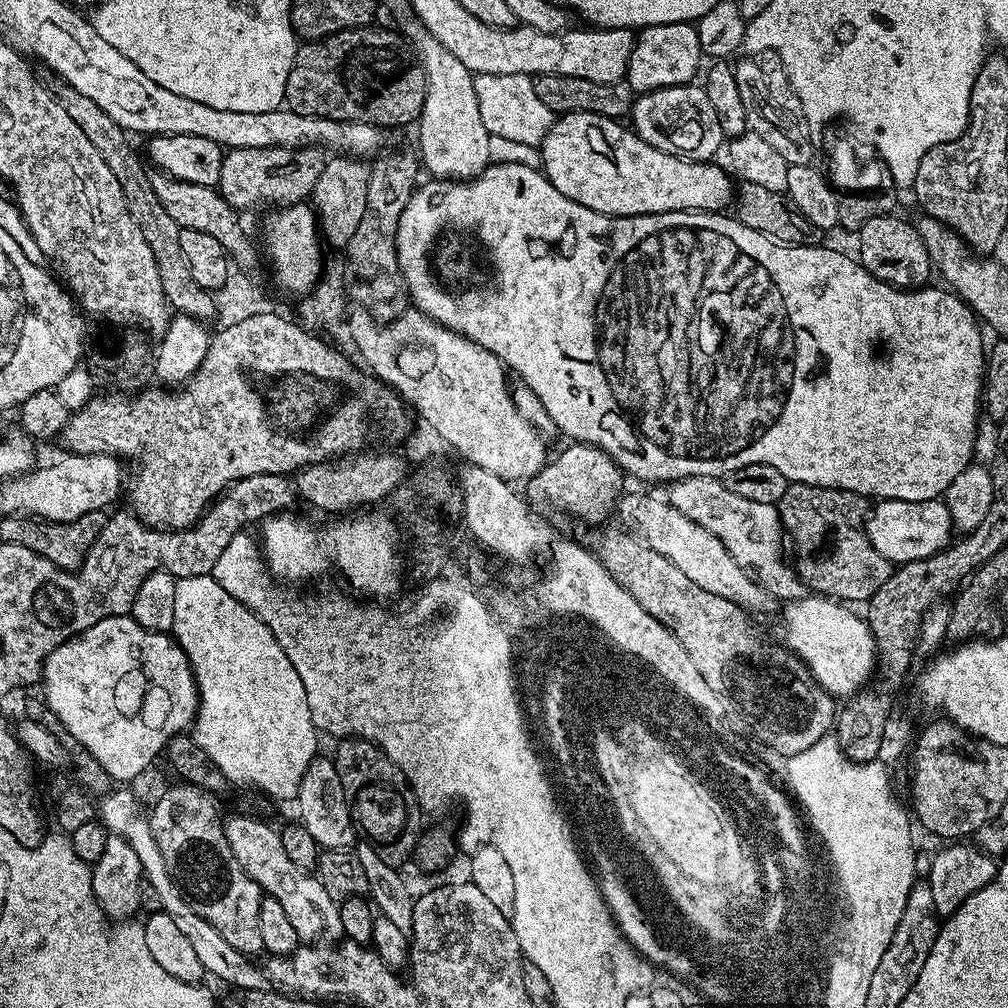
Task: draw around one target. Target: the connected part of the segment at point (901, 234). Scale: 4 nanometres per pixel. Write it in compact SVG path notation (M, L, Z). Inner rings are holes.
M897 214L870 218L859 230L860 256L858 262L874 278L886 282L895 288L911 290L925 287L929 283L928 275L933 275L932 259L926 250L926 242L918 234L915 223L903 220Z

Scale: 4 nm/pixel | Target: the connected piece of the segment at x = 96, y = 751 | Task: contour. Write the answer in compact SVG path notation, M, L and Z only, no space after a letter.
M131 615L111 616L84 632L71 636L44 659L42 699L65 728L106 770L113 781L140 776L156 759L161 759L170 738L193 727L197 711L197 686L186 654L169 633L146 630Z

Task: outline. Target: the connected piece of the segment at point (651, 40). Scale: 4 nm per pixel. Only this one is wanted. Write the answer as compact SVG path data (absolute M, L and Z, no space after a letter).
M691 23L656 24L639 31L629 58L625 79L633 93L644 95L655 89L691 83L704 55L695 25Z

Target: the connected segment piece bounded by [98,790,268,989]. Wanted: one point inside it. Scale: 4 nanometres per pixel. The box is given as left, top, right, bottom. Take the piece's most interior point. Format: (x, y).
(119, 812)

